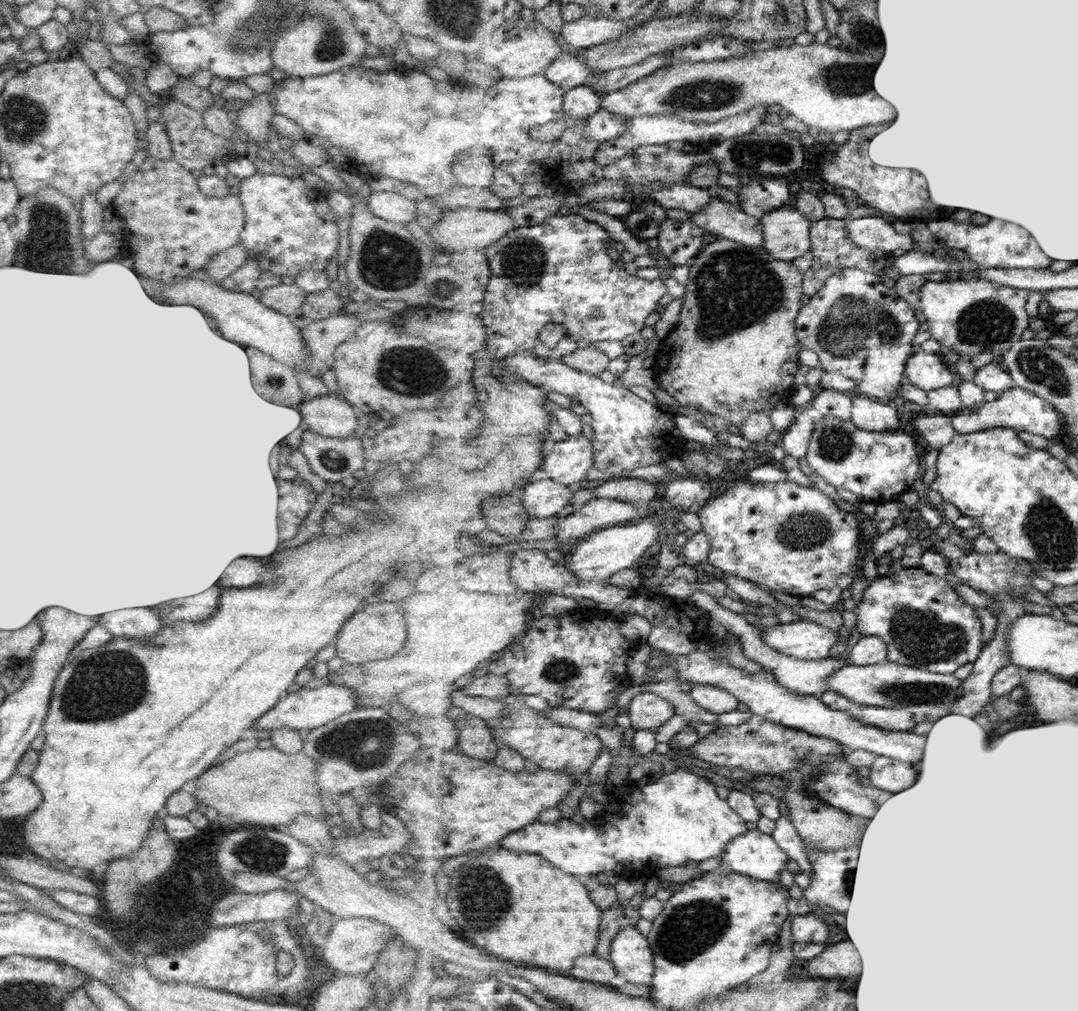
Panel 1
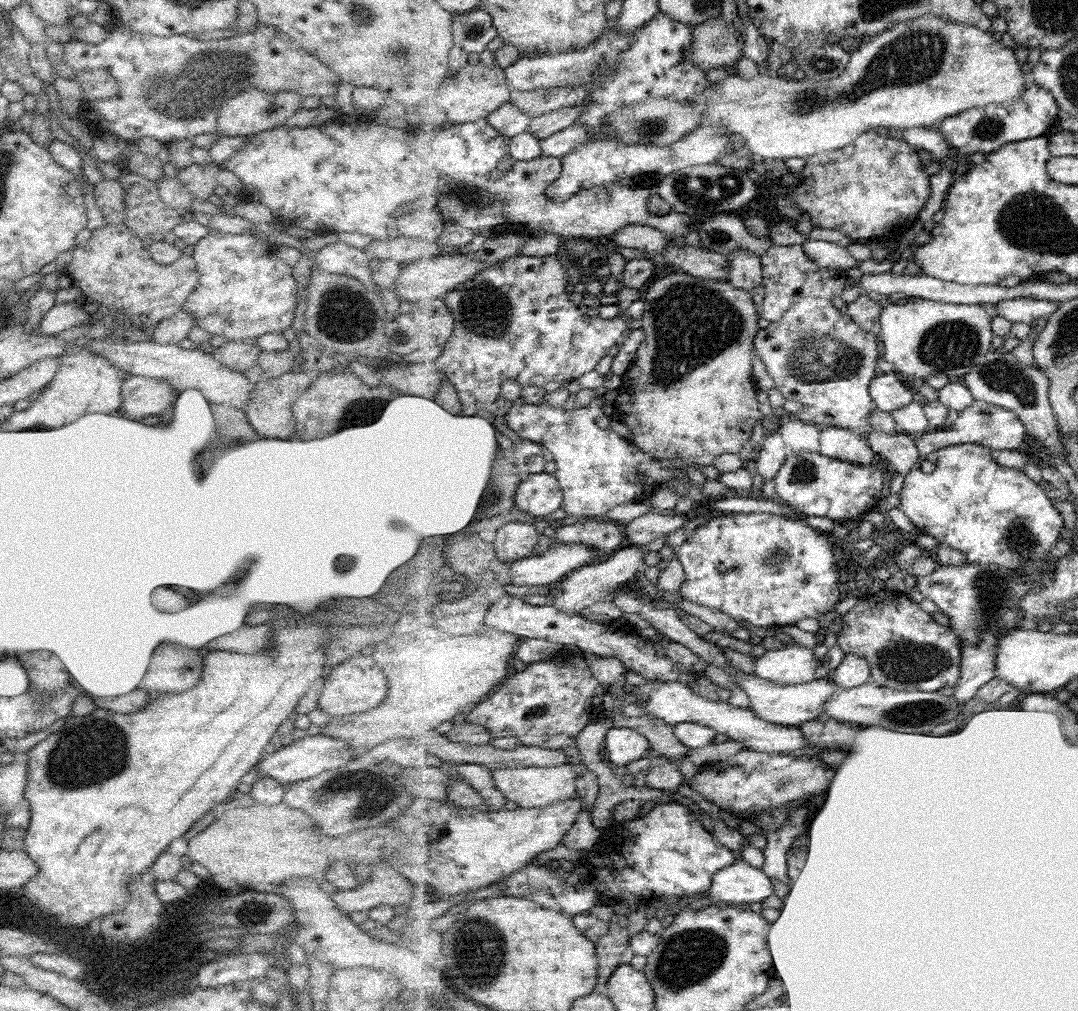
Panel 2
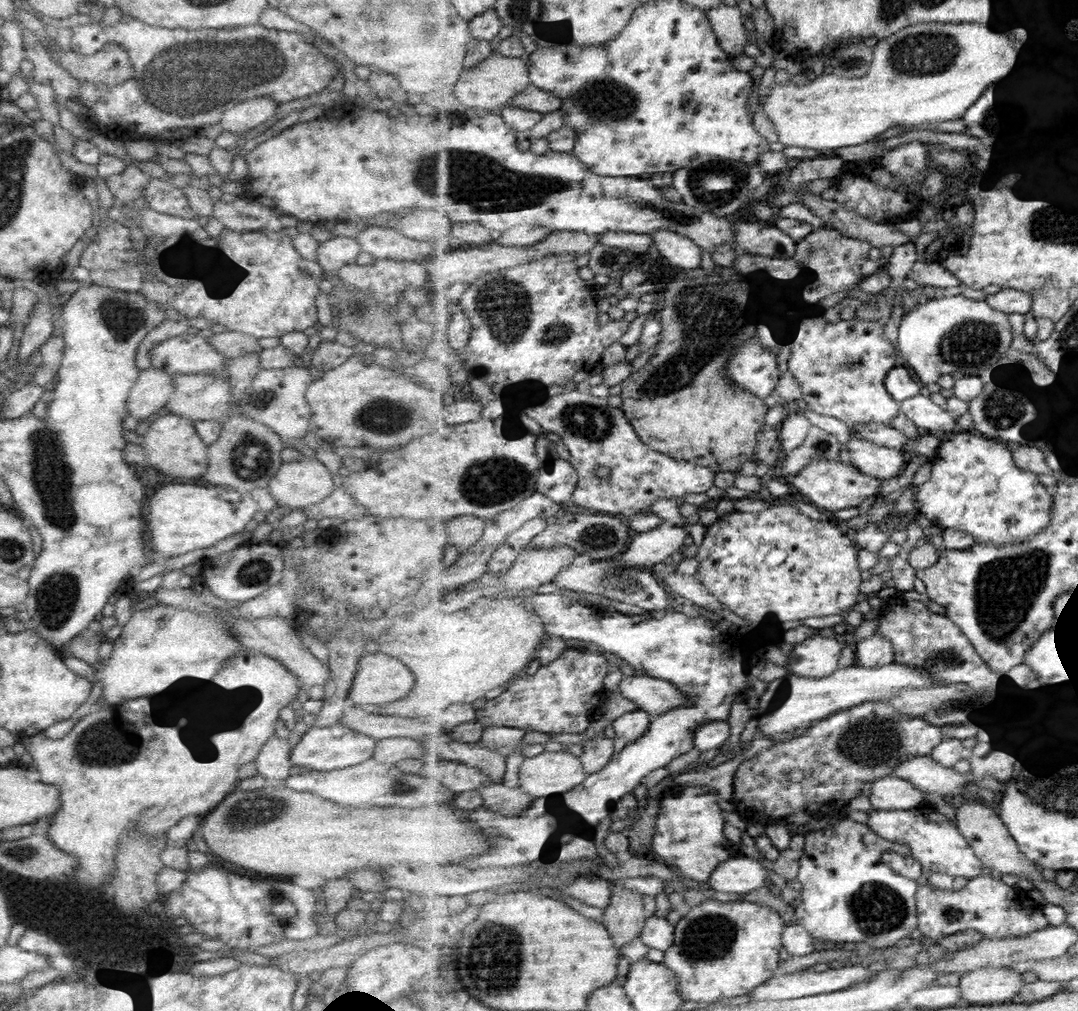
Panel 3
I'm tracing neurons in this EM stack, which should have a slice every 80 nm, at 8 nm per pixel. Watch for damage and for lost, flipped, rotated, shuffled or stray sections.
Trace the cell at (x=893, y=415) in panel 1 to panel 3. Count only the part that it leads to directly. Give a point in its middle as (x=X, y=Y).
(x=882, y=462)

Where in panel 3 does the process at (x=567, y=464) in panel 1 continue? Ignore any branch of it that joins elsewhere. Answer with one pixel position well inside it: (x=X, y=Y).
(x=558, y=479)

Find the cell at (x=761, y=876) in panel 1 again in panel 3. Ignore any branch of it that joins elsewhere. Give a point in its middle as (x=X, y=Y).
(x=740, y=875)

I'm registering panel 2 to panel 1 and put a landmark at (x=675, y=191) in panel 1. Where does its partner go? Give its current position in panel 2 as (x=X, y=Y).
(x=627, y=227)

